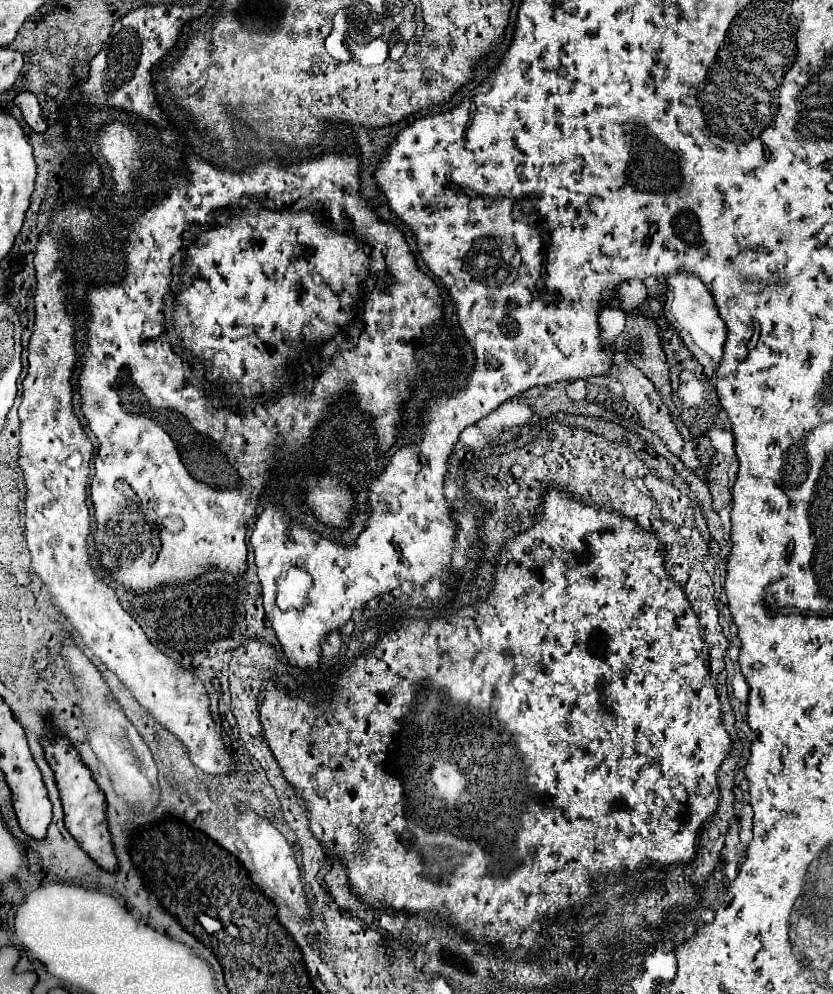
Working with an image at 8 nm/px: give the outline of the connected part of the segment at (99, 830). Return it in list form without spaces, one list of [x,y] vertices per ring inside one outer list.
[[[60,735],[48,739],[42,743],[44,745],[44,753],[48,757],[48,763],[52,765],[54,773],[56,773],[56,783],[60,785],[60,797],[62,797],[62,805],[64,805],[64,813],[66,813],[66,829],[76,837],[76,841],[82,845],[82,849],[106,871],[114,871],[116,869],[116,857],[112,851],[112,843],[110,843],[110,835],[106,829],[106,801],[104,801],[104,793],[98,789],[98,785],[94,783],[90,771],[82,765],[78,753],[68,745],[68,741]]]

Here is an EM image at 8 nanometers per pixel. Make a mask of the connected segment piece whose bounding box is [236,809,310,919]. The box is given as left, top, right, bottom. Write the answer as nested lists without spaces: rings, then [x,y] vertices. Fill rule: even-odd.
[[[240,809],[240,817],[238,817],[238,823],[236,823],[236,829],[242,835],[244,843],[248,845],[248,849],[252,853],[252,859],[254,859],[254,867],[256,867],[258,875],[262,877],[262,881],[268,887],[272,887],[274,893],[280,895],[288,903],[288,907],[292,909],[292,913],[298,919],[306,919],[310,915],[310,909],[306,905],[304,887],[302,887],[302,881],[300,881],[300,869],[298,869],[294,851],[288,845],[288,841],[266,819],[258,817],[250,809]]]

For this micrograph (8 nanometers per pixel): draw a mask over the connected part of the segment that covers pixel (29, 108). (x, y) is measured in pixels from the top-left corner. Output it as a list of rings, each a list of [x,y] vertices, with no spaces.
[[[30,91],[20,93],[20,95],[14,99],[14,103],[22,109],[22,115],[24,115],[24,119],[26,119],[26,123],[28,123],[28,127],[30,127],[32,131],[36,131],[36,133],[44,133],[44,131],[46,131],[48,125],[46,125],[46,119],[44,119],[44,115],[42,115],[38,97],[36,97],[34,93],[30,93]]]

